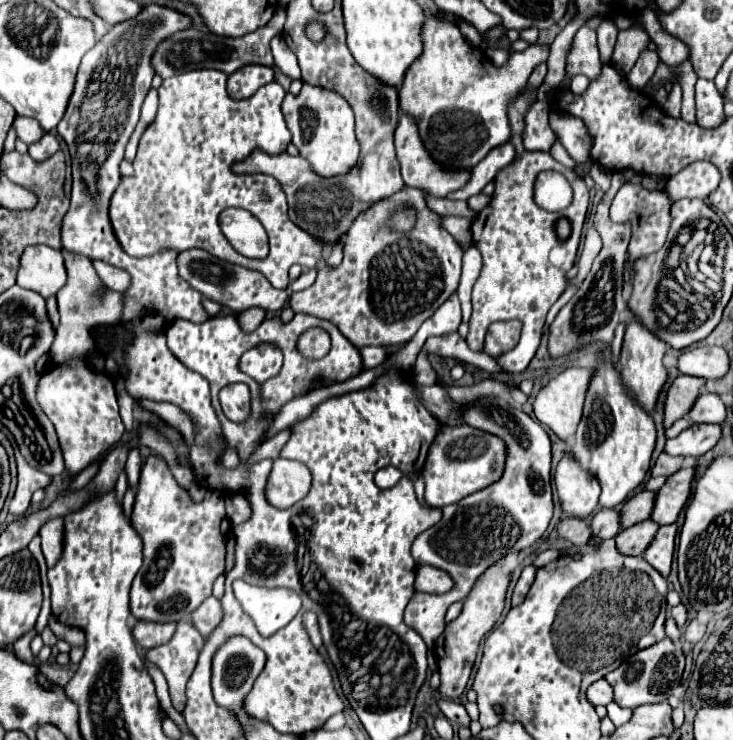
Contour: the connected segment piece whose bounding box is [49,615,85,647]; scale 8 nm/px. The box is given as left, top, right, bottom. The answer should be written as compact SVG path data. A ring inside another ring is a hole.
M51 615L51 617L49 617L49 627L51 627L51 631L53 631L59 639L69 641L73 647L77 647L77 645L83 645L83 643L85 643L85 635L83 635L83 631L81 631L81 629L77 629L77 627L67 627L67 625L59 623L55 615Z

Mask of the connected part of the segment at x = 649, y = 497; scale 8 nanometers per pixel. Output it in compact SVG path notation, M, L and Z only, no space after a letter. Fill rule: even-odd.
M641 491L641 493L635 493L631 499L627 499L619 513L621 529L627 529L635 523L649 519L649 511L653 509L653 499L655 499L655 493L651 491Z

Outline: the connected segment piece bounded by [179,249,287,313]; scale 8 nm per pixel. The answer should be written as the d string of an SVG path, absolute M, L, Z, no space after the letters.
M201 249L181 251L179 269L181 269L181 277L185 281L189 281L193 289L201 291L201 295L207 299L229 307L233 313L241 313L241 311L251 309L251 307L261 307L265 311L275 313L283 307L283 303L287 299L287 293L277 291L273 285L269 285L265 275L261 275L259 271L247 269L241 265L231 265L229 261L221 261L221 259L209 255L207 251L201 251Z

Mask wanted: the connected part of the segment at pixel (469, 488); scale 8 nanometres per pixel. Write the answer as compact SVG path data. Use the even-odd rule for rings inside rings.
M469 425L441 427L425 461L425 501L429 507L445 507L461 501L469 493L495 483L505 467L505 445L495 437Z

